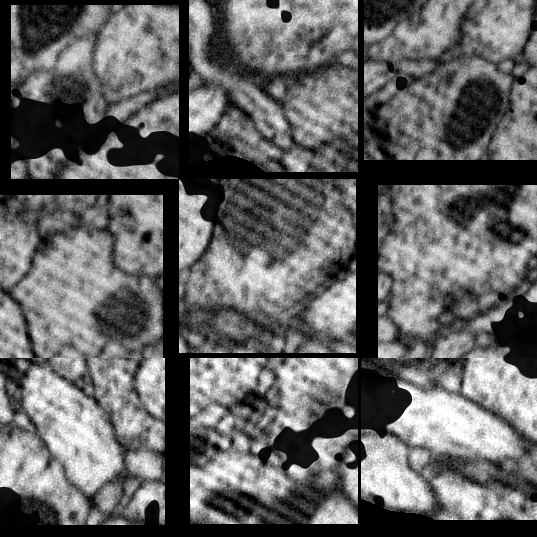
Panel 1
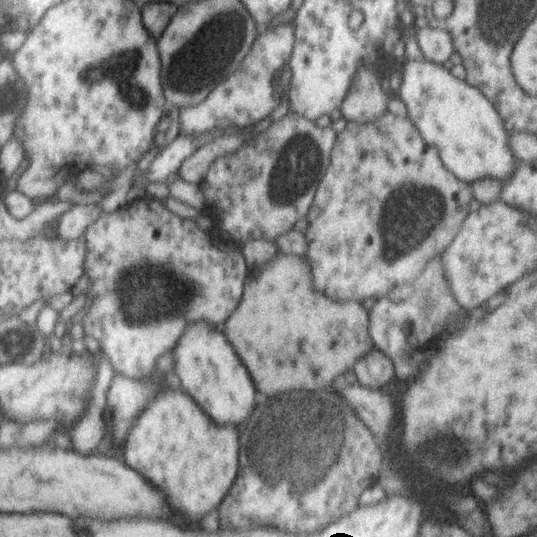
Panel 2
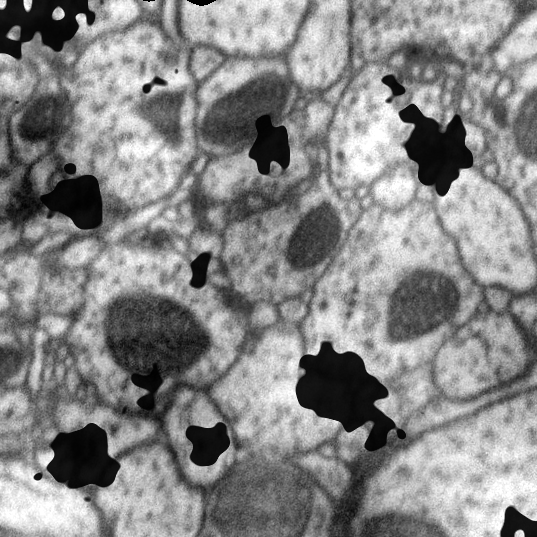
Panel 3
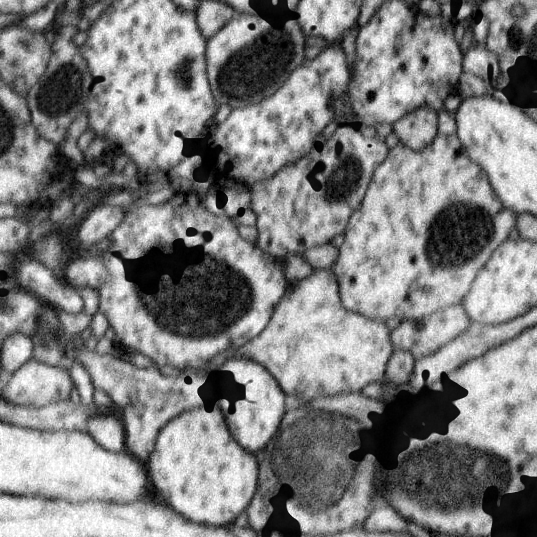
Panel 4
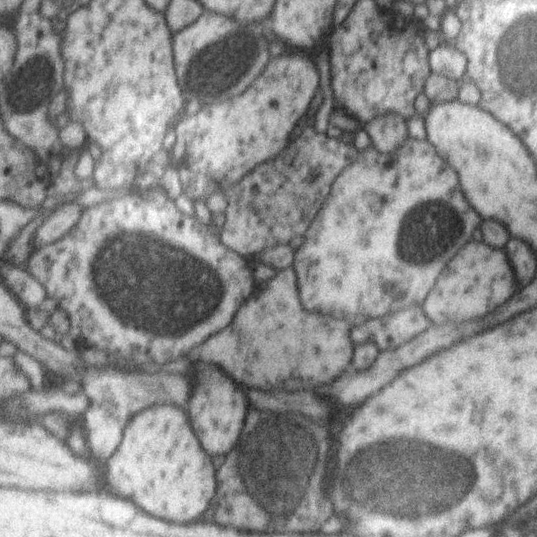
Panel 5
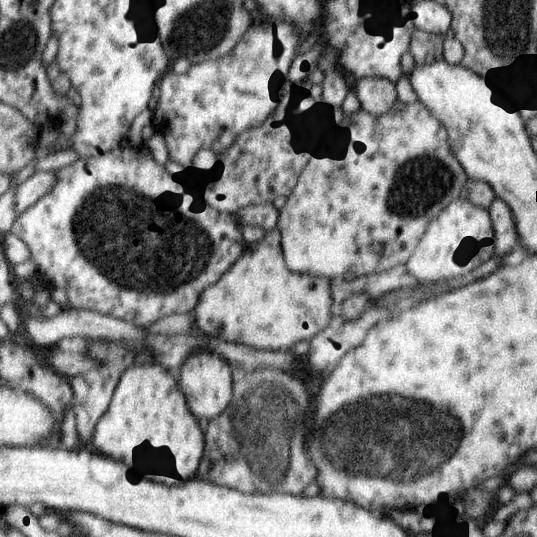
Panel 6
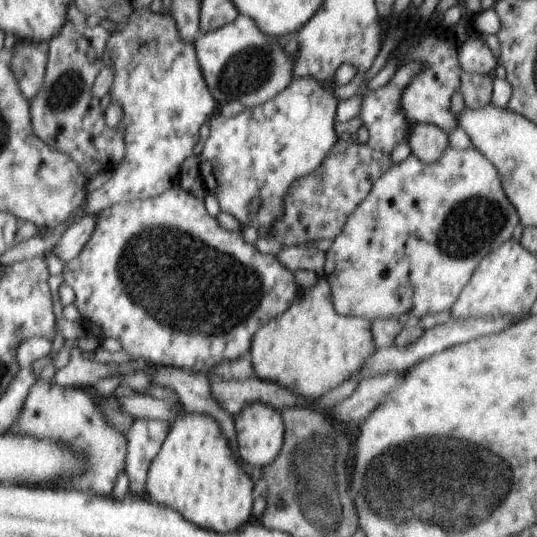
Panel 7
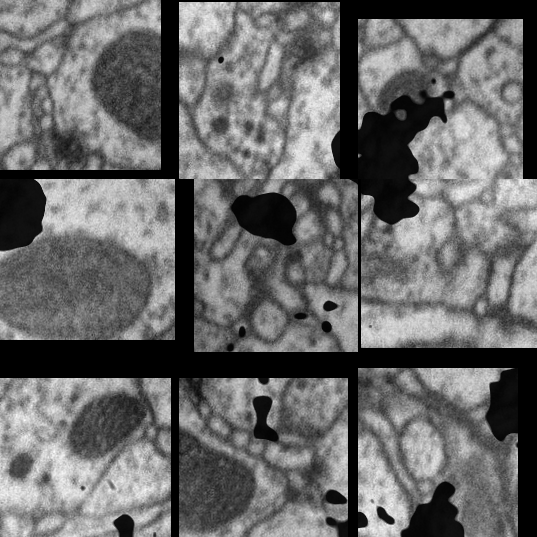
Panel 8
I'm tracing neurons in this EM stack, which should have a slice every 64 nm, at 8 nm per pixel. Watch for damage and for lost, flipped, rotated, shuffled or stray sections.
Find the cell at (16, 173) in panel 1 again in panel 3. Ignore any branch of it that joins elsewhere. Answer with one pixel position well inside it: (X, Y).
(356, 442)

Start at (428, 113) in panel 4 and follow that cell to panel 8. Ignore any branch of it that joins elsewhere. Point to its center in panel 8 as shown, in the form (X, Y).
(269, 320)

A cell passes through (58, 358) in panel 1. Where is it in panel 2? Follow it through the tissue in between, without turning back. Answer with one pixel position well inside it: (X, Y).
(436, 45)

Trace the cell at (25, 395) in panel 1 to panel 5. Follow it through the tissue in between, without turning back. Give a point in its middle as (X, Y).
(497, 173)

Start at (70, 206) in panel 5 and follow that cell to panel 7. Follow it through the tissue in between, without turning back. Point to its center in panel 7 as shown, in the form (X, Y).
(73, 241)

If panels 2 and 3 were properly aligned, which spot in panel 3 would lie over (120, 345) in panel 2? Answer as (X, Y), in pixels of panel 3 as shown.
(109, 380)

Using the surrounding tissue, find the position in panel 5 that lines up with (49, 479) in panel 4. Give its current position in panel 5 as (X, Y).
(11, 473)

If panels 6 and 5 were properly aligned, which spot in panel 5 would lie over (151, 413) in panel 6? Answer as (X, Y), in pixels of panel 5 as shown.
(163, 453)

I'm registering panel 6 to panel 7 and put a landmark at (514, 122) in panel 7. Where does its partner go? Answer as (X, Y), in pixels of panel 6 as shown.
(466, 80)

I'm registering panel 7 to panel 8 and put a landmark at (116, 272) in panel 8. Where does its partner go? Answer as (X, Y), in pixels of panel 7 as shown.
(479, 470)

